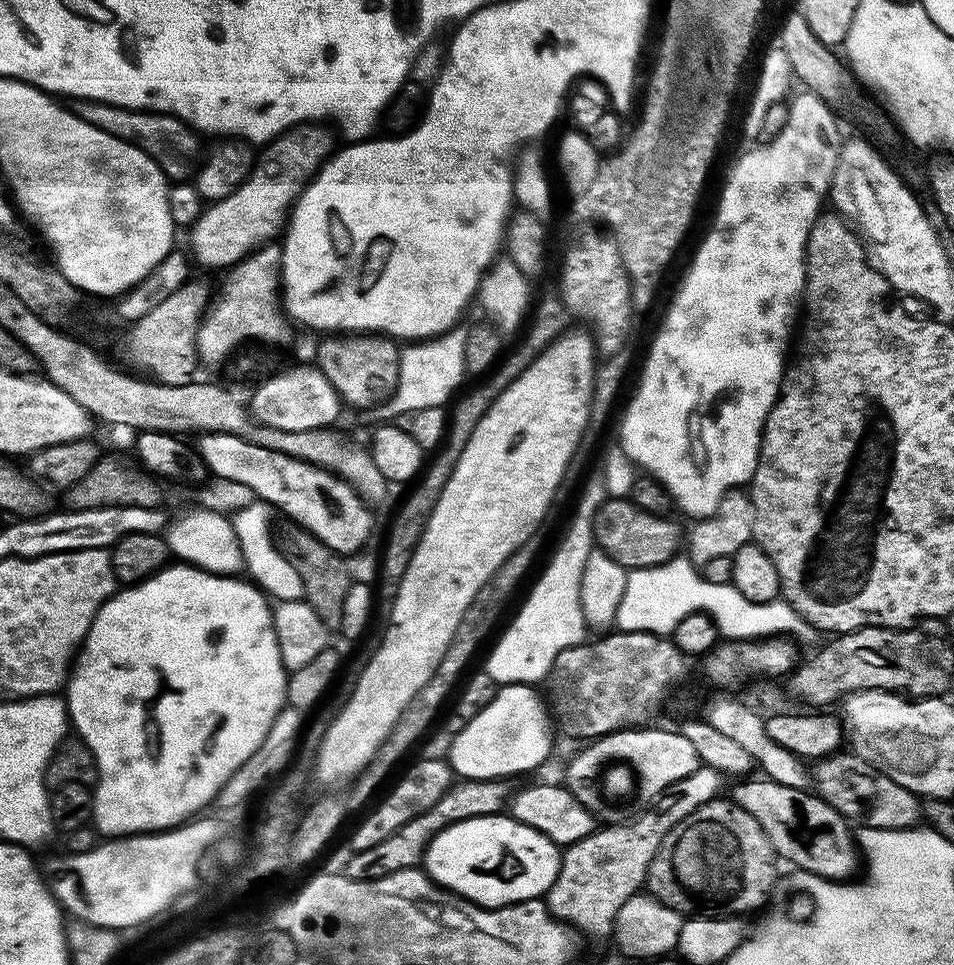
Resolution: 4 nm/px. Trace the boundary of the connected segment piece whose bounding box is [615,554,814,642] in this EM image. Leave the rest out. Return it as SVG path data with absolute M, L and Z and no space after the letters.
M684 554L673 556L665 564L629 571L626 594L622 594L615 627L622 632L652 632L656 636L668 636L675 633L682 618L695 612L706 613L716 624L721 637L732 642L787 636L800 641L814 635L812 625L807 624L783 598L750 602L750 598L744 597L732 583L706 582L701 569Z

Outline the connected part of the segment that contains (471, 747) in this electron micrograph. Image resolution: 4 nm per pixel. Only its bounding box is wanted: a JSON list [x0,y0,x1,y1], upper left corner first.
[446,684,554,780]

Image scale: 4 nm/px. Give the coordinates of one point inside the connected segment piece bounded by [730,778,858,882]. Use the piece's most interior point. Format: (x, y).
(804, 829)

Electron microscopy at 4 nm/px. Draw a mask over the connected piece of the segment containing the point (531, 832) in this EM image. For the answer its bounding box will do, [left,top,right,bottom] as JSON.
[423,814,561,908]

